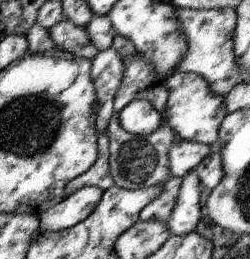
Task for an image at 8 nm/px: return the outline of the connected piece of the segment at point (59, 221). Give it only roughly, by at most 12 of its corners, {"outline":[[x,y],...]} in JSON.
{"outline":[[85,186],[39,216],[40,229],[65,231],[100,203],[100,187]]}

